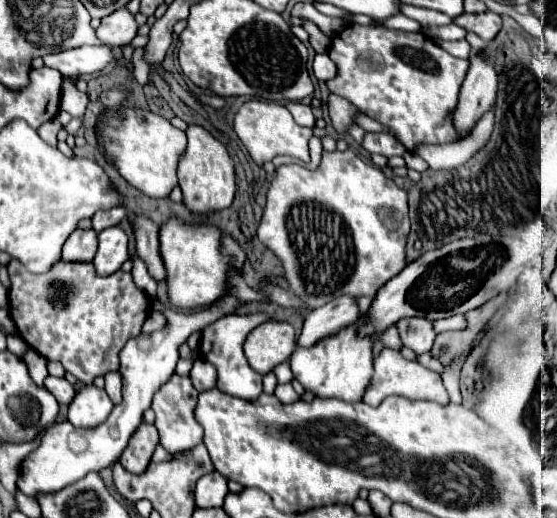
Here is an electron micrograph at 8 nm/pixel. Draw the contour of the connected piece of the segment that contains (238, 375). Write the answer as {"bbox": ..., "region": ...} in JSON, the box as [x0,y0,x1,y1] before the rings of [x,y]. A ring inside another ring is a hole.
{"bbox":[199,312,271,400],"region":[[[255,312],[255,314],[229,314],[229,316],[221,316],[217,322],[209,324],[203,330],[203,338],[199,344],[199,354],[203,360],[209,360],[211,364],[215,364],[219,380],[217,380],[217,388],[231,394],[231,396],[239,396],[243,400],[251,400],[257,398],[263,390],[261,390],[261,374],[255,372],[245,354],[243,354],[243,342],[247,338],[247,334],[257,328],[261,322],[271,320],[271,316],[267,312]]]}

